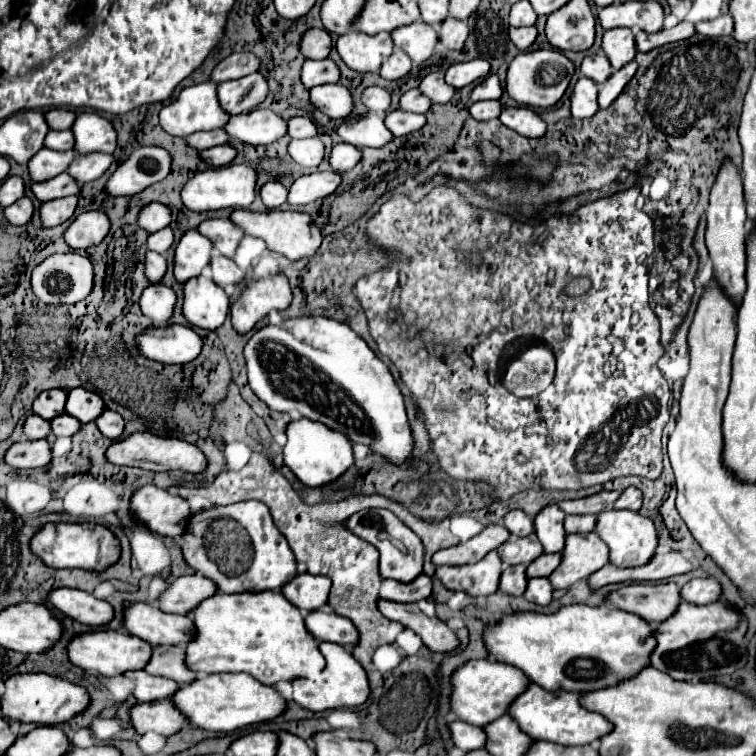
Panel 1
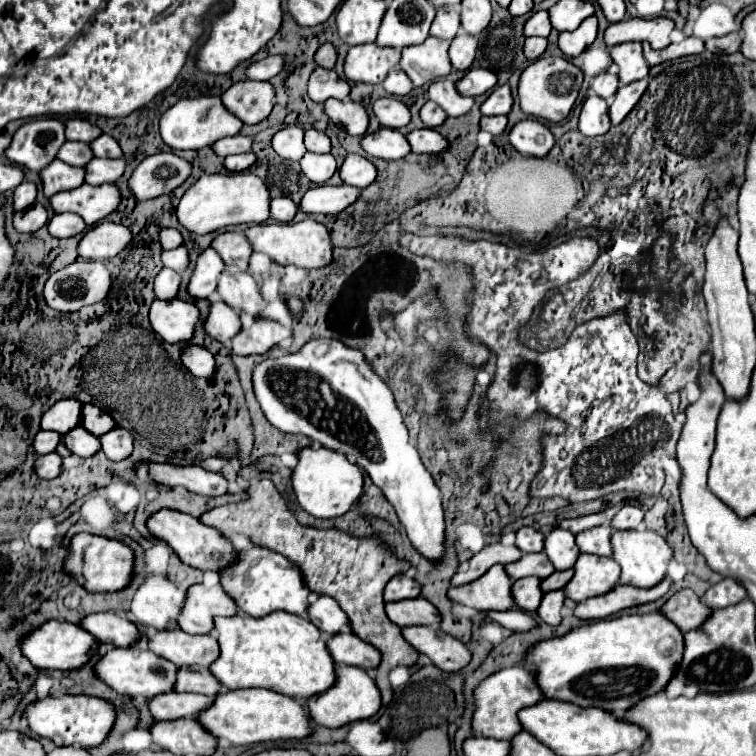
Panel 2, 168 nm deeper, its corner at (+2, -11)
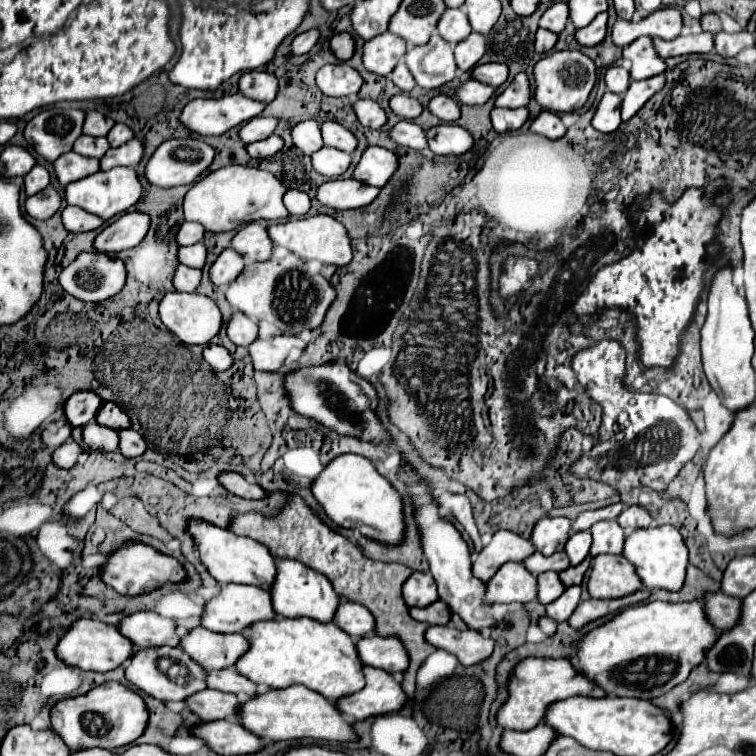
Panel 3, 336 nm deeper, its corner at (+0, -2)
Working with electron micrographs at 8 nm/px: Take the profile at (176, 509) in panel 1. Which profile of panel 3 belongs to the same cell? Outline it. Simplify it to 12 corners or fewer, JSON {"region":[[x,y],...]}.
{"region":[[200,518],[186,522],[218,582],[268,590],[276,560],[266,546]]}

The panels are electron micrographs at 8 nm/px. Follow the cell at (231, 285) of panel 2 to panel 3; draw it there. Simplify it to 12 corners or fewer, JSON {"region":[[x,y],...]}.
{"region":[[296,256],[246,266],[234,310],[284,334],[320,326],[336,296]]}

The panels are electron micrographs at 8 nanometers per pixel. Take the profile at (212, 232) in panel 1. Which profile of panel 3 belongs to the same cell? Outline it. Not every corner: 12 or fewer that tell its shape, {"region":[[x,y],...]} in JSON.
{"region":[[250,222],[230,242],[248,264],[268,260],[264,222]]}

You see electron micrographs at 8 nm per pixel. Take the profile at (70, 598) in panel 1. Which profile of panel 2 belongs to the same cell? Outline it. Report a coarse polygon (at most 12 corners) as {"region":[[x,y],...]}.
{"region":[[88,615],[80,625],[120,649],[142,639],[130,619]]}

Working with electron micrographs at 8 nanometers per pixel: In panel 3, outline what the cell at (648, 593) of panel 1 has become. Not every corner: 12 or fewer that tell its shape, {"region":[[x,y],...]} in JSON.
{"region":[[706,592],[706,618],[720,632],[740,618],[740,600],[722,592]]}

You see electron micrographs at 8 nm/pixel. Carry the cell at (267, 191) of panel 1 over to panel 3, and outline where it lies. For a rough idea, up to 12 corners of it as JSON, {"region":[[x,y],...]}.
{"region":[[288,190],[284,206],[290,216],[304,216],[310,210],[306,192]]}

